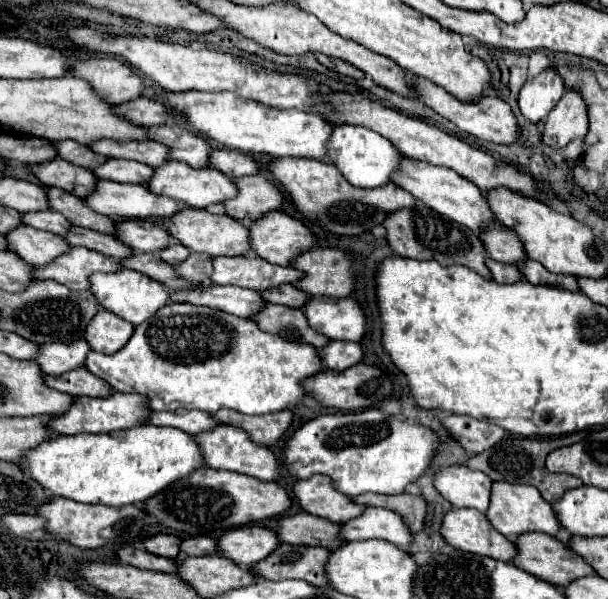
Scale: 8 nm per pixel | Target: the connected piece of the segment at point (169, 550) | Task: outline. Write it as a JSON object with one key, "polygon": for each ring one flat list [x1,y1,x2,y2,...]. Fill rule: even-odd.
{"polygon":[[156,535,156,537,146,539,144,547,154,555,176,559,180,553,180,543,182,543,182,539,176,535]]}

